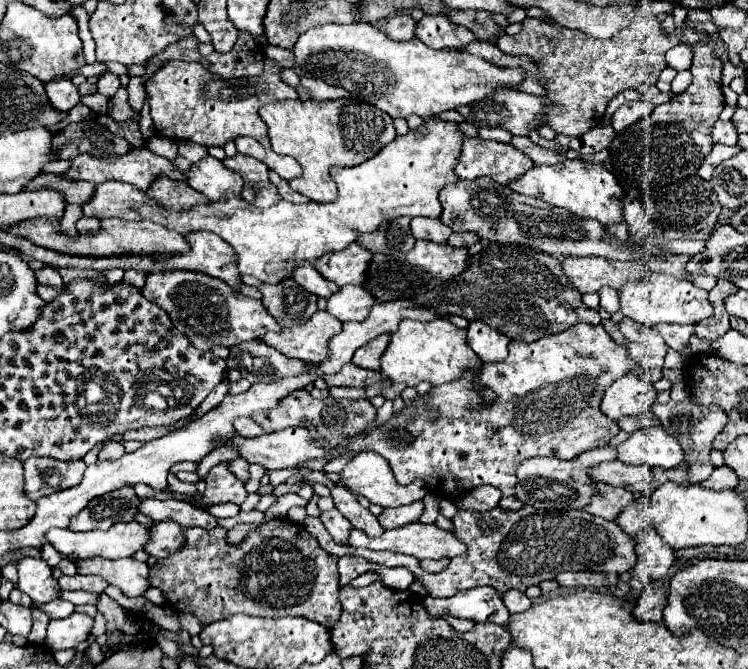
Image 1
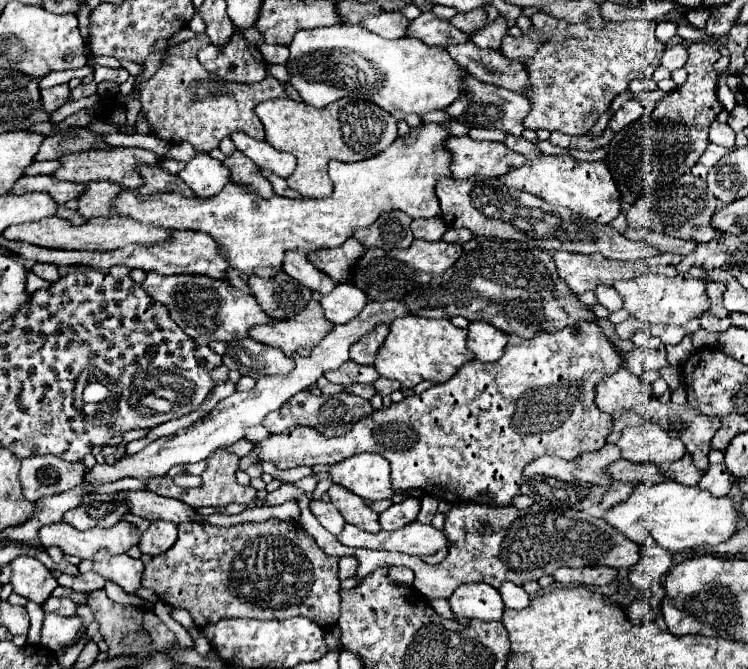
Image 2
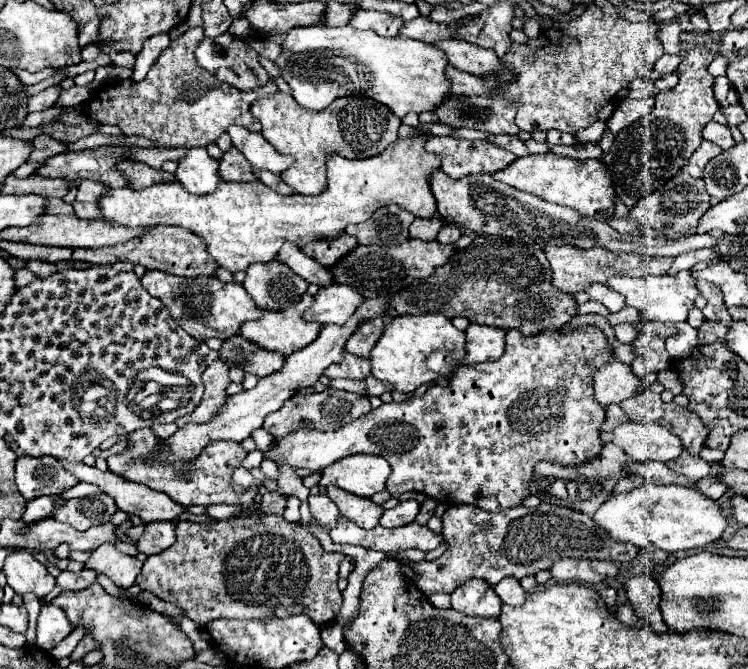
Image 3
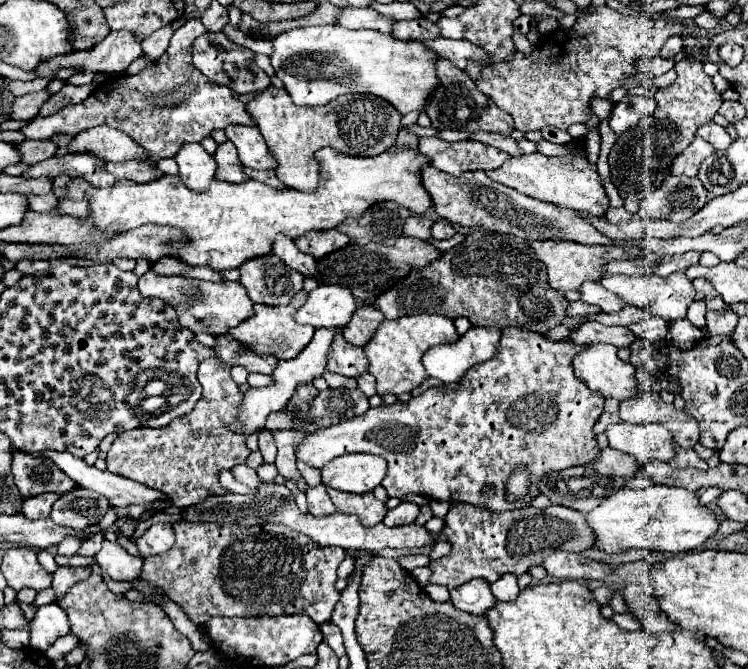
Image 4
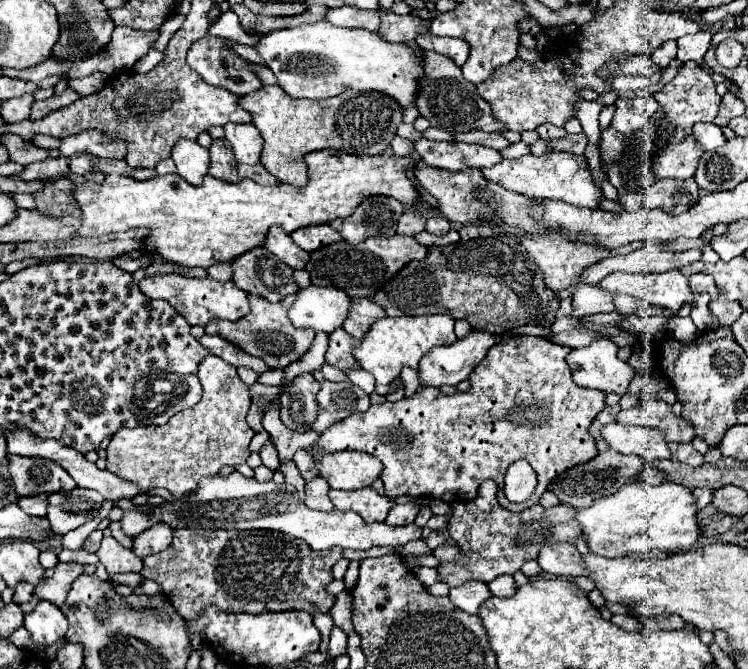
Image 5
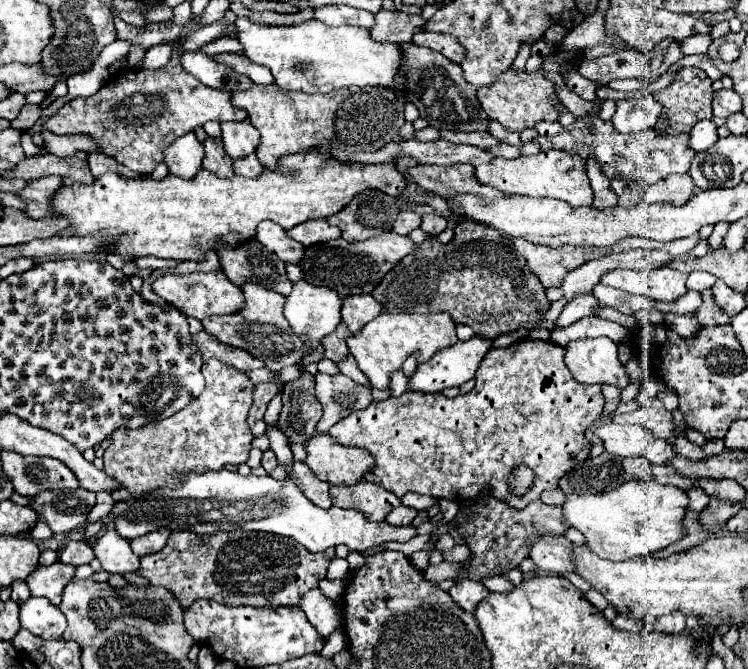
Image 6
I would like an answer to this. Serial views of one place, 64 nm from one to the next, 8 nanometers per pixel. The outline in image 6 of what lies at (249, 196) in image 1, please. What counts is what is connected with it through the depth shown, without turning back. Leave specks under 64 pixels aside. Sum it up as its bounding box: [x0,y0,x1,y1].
[202,138,234,178]

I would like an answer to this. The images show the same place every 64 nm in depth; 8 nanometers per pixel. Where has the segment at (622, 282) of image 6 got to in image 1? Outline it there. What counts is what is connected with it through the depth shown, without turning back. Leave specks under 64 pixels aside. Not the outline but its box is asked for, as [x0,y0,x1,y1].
[618,272,712,328]

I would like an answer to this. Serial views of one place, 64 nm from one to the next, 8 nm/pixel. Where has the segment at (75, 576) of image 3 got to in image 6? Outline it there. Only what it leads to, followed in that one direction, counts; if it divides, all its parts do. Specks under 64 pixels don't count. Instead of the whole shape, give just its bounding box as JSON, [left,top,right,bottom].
[26,562,74,602]

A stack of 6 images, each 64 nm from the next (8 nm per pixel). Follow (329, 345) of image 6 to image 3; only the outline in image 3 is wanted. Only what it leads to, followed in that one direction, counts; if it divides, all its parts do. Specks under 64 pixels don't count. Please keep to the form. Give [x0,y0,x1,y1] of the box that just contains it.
[324,350,370,380]

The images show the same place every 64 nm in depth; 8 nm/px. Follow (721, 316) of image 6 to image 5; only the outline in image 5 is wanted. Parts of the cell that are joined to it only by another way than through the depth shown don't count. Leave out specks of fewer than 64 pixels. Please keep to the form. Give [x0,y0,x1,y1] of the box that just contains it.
[690,294,720,330]

